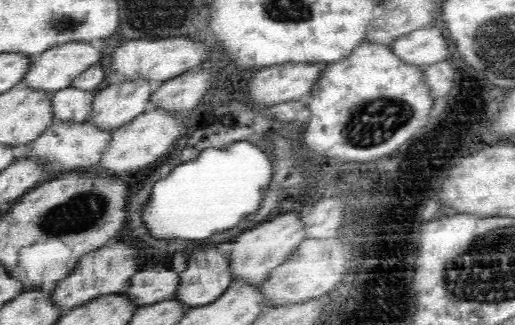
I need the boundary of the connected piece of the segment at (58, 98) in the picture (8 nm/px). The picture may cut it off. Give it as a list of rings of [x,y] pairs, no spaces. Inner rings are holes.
[[[65,88],[51,95],[52,120],[65,123],[81,123],[87,119],[95,93]]]

